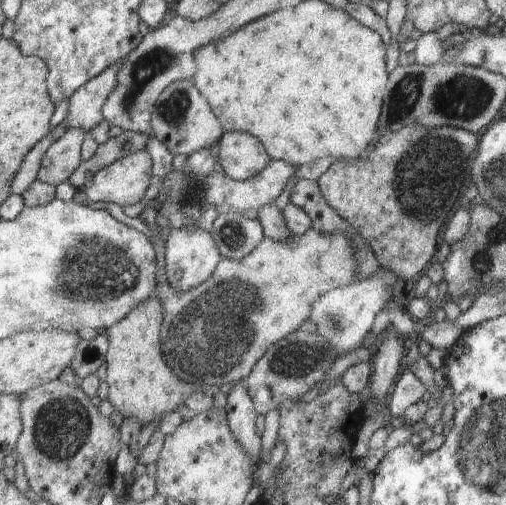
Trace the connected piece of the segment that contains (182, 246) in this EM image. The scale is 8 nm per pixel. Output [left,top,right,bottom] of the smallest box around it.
[165,226,221,292]

